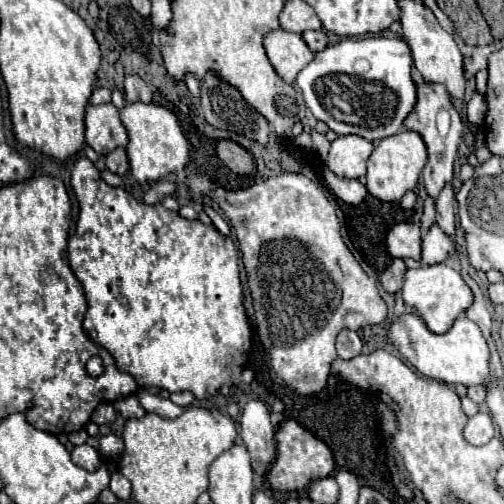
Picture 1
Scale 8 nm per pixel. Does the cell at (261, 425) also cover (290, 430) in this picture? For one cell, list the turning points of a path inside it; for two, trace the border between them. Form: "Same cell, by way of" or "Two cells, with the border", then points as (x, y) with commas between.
Two cells, with the border (262, 479), (264, 475), (266, 475), (269, 466), (273, 463), (273, 460), (275, 460), (275, 428)

